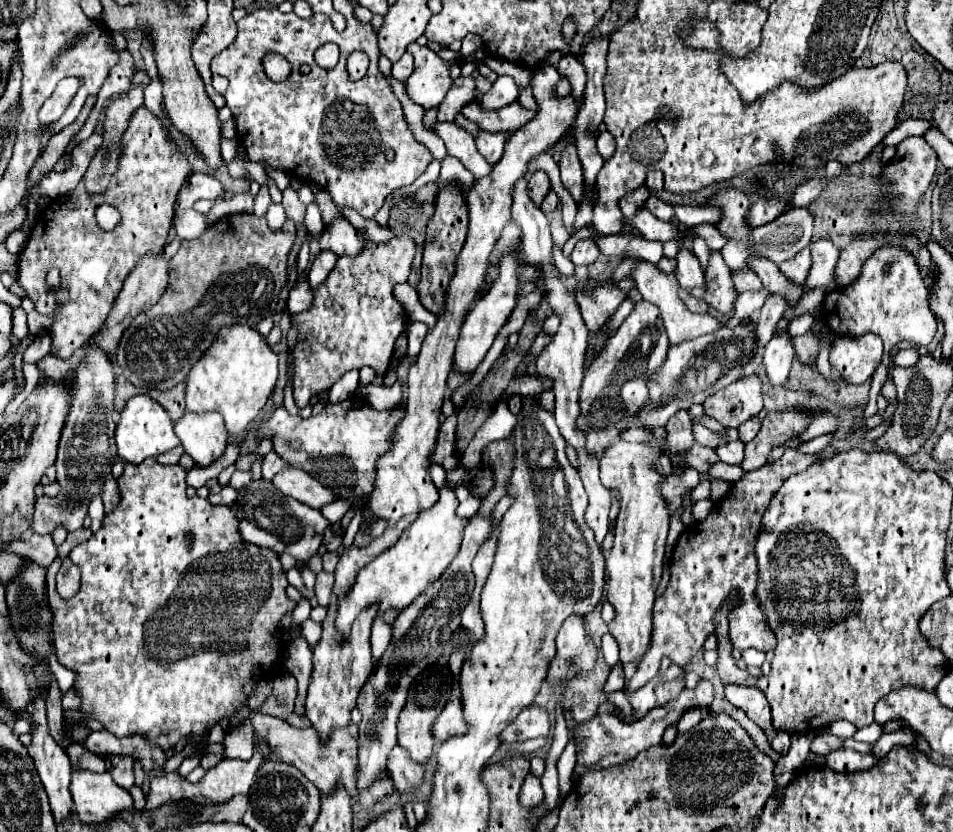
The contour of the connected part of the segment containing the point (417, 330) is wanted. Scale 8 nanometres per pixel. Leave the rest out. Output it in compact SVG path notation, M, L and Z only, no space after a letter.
M412 322L408 328L408 350L396 362L402 364L402 360L414 360L416 354L420 352L420 346L422 346L422 340L426 338L426 334L428 334L428 326L424 322Z

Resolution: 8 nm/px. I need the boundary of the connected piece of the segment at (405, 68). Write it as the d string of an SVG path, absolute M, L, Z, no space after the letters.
M404 54L398 62L392 64L392 76L396 80L406 80L410 74L412 74L412 68L414 68L414 62L412 62L412 54Z

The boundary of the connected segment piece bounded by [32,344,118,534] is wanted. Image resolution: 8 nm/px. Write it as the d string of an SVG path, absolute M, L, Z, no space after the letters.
M84 344L72 358L60 360L52 356L44 356L38 362L38 368L44 370L54 380L68 378L72 382L72 406L68 408L68 418L60 436L56 470L58 482L62 484L62 492L56 498L42 496L36 500L32 528L38 534L52 534L56 526L64 526L68 532L82 528L90 498L96 496L106 478L112 472L112 464L116 462L116 442L114 442L114 396L116 396L116 376L114 376L114 360L106 350L100 350L96 344Z

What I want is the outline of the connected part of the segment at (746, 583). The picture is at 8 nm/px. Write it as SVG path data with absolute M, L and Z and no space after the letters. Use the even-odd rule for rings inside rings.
M786 448L786 452L782 454L780 460L762 466L760 470L754 472L746 472L738 482L734 482L730 486L730 492L718 500L714 504L714 508L710 510L710 514L706 516L706 520L702 522L692 522L690 526L686 526L686 530L680 534L672 558L670 558L670 582L668 588L662 596L656 598L654 604L654 632L652 632L652 642L648 652L644 654L644 660L640 662L640 668L636 670L636 674L632 676L632 680L628 682L628 690L638 690L640 686L644 686L648 680L652 680L656 676L656 672L660 670L660 662L662 658L670 658L672 664L678 666L686 666L690 662L690 658L704 646L706 638L710 634L716 634L716 622L714 616L716 612L730 602L732 610L728 614L728 638L732 642L734 648L744 650L744 648L756 648L760 652L772 652L776 648L776 636L774 630L768 626L766 618L764 618L764 610L756 598L756 586L758 586L758 562L756 562L756 538L760 534L760 524L762 524L762 514L768 508L770 500L774 498L776 490L784 484L784 480L796 472L804 472L808 466L812 466L816 460L826 460L832 458L836 454L834 448L824 448L820 452L820 458L816 454L804 454L798 452L794 448ZM732 592L738 594L738 600L730 600Z

